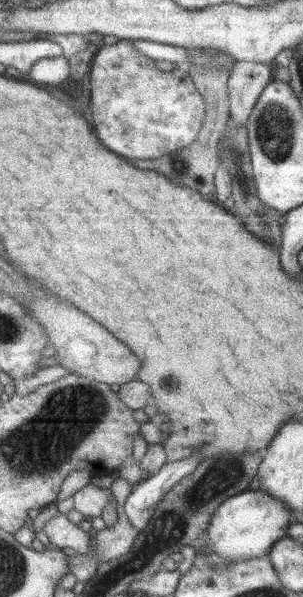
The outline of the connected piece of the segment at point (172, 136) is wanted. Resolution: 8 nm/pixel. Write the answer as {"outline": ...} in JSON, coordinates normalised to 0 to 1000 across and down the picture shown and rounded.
{"outline":[[[393,65],[389,70],[373,75],[333,75],[330,82],[314,87],[307,104],[300,106],[294,136],[300,146],[297,181],[304,183],[304,199],[317,209],[310,221],[320,224],[323,233],[343,241],[343,246],[356,246],[356,250],[363,250],[370,256],[383,256],[383,260],[409,261],[419,266],[422,263],[462,268],[521,266],[528,261],[620,246],[620,243],[650,231],[677,198],[677,169],[667,157],[653,152],[653,147],[644,144],[624,124],[624,117],[604,117],[584,111],[554,112],[531,109],[512,99],[469,90],[436,72],[439,67]]]}

